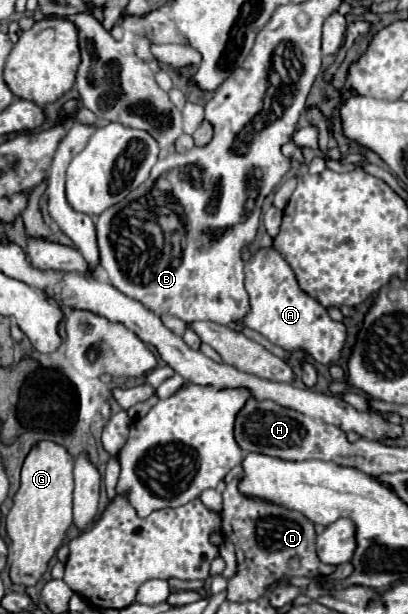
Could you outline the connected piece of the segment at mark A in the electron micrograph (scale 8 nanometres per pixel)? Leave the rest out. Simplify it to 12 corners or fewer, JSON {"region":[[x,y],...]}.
{"region":[[275,249],[245,263],[243,317],[285,351],[341,359],[345,325]]}

